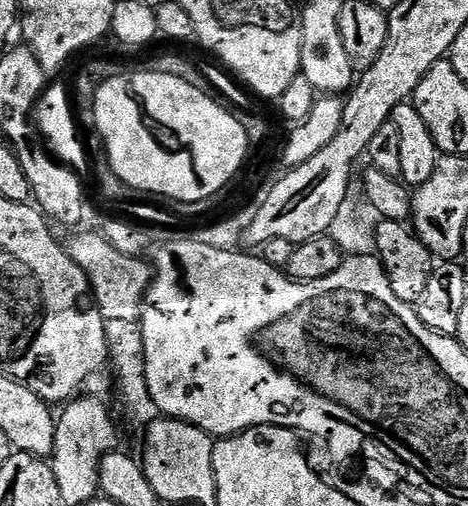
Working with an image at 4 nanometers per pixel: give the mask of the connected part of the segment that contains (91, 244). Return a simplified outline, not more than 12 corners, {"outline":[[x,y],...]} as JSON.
{"outline":[[104,232],[67,241],[106,321],[140,322],[153,270]]}

